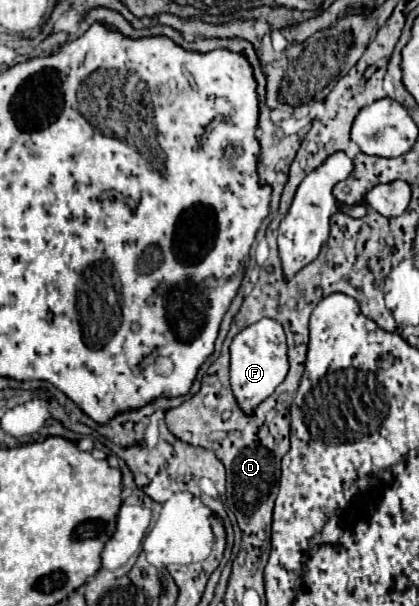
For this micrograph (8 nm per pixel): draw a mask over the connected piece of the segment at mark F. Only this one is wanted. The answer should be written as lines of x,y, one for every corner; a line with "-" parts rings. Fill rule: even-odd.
262,318
244,328
232,340
230,356
230,384
234,398
244,414
254,414
256,406
260,406
288,374
288,346
282,326
272,318

